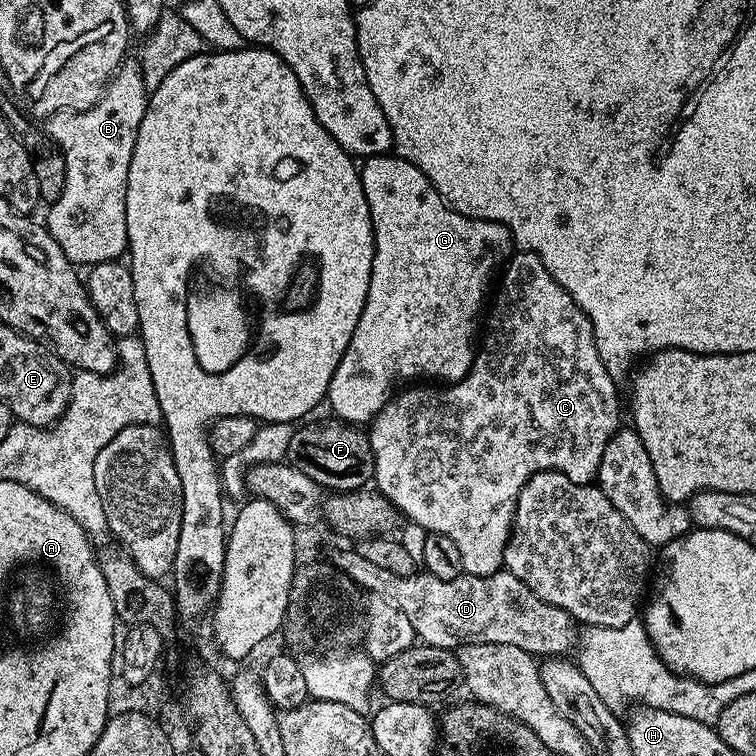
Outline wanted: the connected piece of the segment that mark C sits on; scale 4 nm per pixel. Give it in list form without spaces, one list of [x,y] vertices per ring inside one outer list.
[[[517,251],[503,265],[499,280],[500,289],[496,292],[496,305],[493,306],[492,313],[490,313],[491,308],[487,313],[488,333],[485,336],[483,333],[482,347],[477,351],[471,370],[461,380],[441,387],[444,388],[441,392],[435,392],[432,388],[408,388],[405,392],[397,391],[384,403],[382,410],[372,419],[367,429],[368,441],[372,447],[370,472],[374,477],[375,491],[385,496],[405,521],[424,527],[427,533],[437,532],[446,534],[446,538],[451,538],[462,554],[465,573],[480,576],[492,575],[504,568],[504,548],[508,544],[508,536],[512,532],[512,520],[516,516],[516,499],[528,479],[540,471],[556,471],[570,478],[572,482],[592,484],[596,479],[598,466],[602,462],[603,450],[622,424],[620,400],[616,397],[617,381],[608,373],[598,354],[592,323],[574,302],[572,295],[562,286],[558,286],[550,270],[542,266],[542,262],[533,252]]]

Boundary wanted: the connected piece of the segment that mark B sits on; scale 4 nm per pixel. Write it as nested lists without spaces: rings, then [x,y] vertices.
[[[128,58],[117,68],[115,76],[109,80],[94,107],[84,112],[58,112],[47,117],[46,131],[62,150],[66,162],[66,186],[62,190],[62,198],[51,204],[47,229],[54,242],[62,246],[62,254],[66,254],[71,264],[91,266],[107,260],[120,260],[128,252],[126,182],[130,174],[134,142],[138,138],[138,126],[148,108],[149,95],[150,92],[144,88],[139,59]]]

